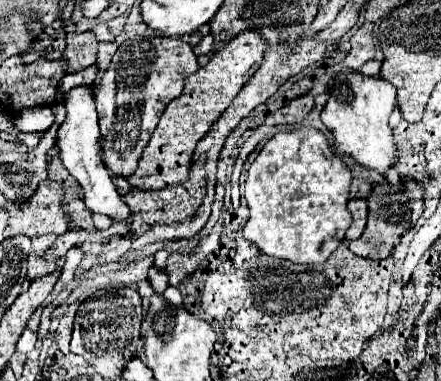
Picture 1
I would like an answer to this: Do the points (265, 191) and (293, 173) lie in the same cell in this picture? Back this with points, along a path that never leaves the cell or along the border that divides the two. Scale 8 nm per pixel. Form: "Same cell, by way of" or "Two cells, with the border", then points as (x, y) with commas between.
Same cell, by way of (276, 176)

